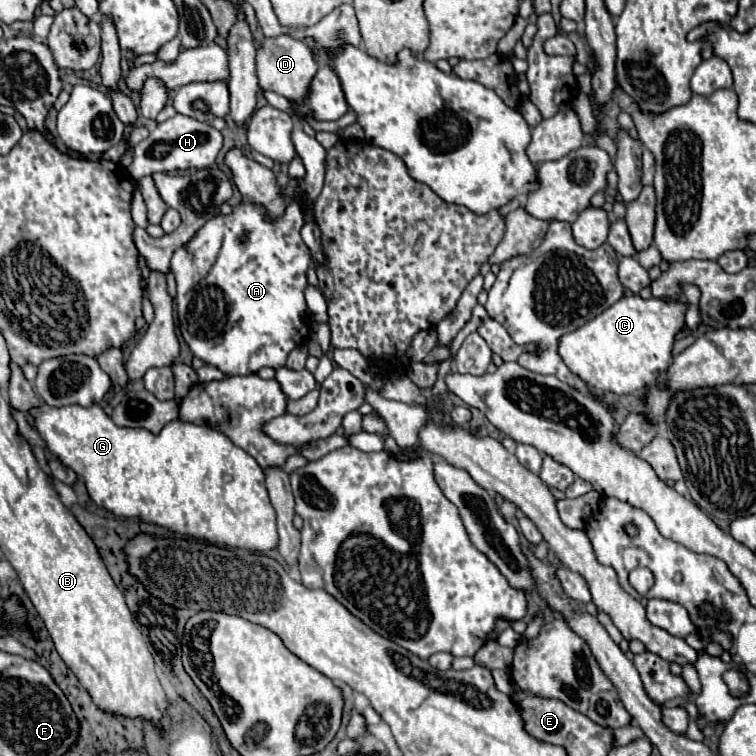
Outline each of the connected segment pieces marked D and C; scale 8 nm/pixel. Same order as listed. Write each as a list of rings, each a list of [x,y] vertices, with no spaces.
[[[278,36],[266,38],[262,48],[256,52],[256,72],[262,90],[272,90],[292,102],[302,104],[310,94],[310,82],[318,72],[318,62],[314,60],[310,48],[304,42],[294,40],[290,36]]]
[[[638,294],[622,296],[616,304],[612,304],[608,310],[604,310],[594,320],[586,322],[578,330],[564,334],[560,338],[558,352],[564,360],[564,364],[580,376],[590,388],[596,388],[602,394],[614,392],[614,394],[632,394],[646,388],[646,384],[656,382],[656,374],[664,374],[670,362],[670,352],[676,342],[676,334],[686,326],[684,316],[688,310],[688,302],[684,300],[666,300],[666,298],[642,298]]]

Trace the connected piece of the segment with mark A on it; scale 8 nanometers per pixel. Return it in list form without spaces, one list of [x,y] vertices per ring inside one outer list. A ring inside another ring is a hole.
[[[290,180],[284,188],[287,207],[284,214],[274,222],[268,222],[264,218],[264,210],[248,200],[242,200],[238,206],[234,206],[234,212],[228,216],[212,217],[210,220],[218,220],[218,230],[222,230],[220,254],[212,270],[208,272],[208,278],[204,278],[204,282],[200,282],[196,290],[188,292],[176,304],[180,332],[192,354],[206,364],[216,366],[224,374],[246,376],[256,374],[264,366],[278,370],[286,364],[286,356],[302,340],[310,338],[310,328],[306,322],[308,308],[304,300],[304,288],[308,286],[306,270],[310,266],[310,254],[300,238],[304,214],[300,204],[294,200],[294,186],[296,182]]]

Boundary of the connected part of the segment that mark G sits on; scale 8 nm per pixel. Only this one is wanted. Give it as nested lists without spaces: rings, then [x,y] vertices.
[[[40,402],[40,406],[28,410],[28,416],[34,418],[34,428],[46,442],[48,450],[82,476],[90,498],[112,514],[140,516],[142,520],[164,526],[172,532],[204,538],[212,544],[246,548],[250,552],[266,552],[278,546],[276,512],[268,500],[264,472],[258,462],[246,450],[234,446],[226,434],[182,420],[168,422],[160,434],[152,434],[144,428],[124,428],[116,426],[100,404],[90,408],[54,408]]]

